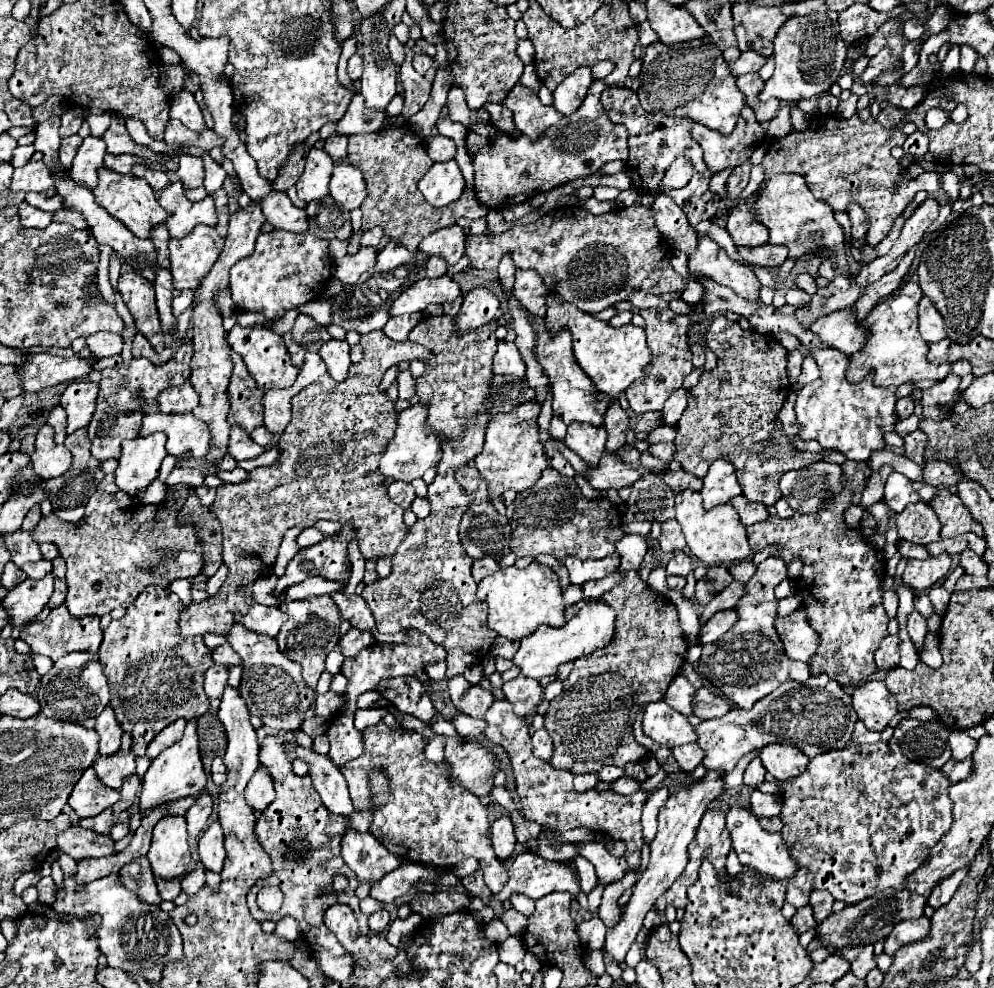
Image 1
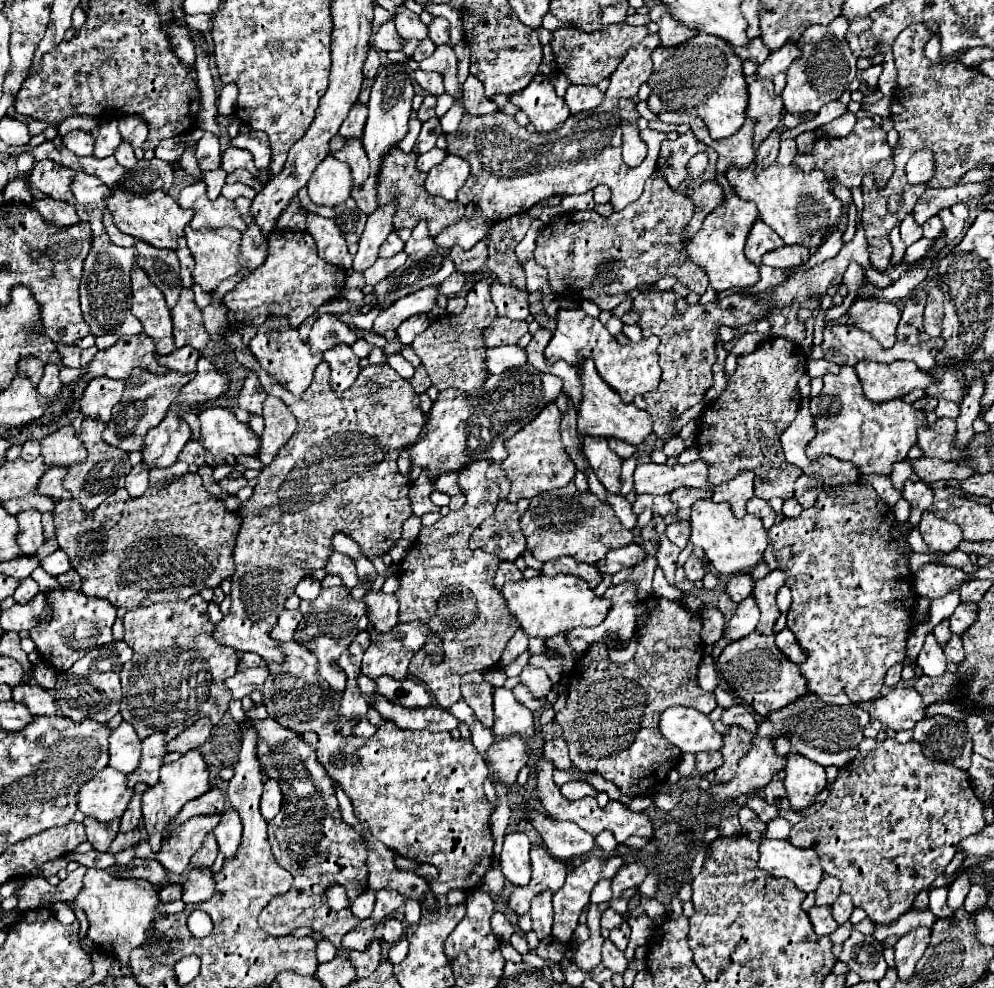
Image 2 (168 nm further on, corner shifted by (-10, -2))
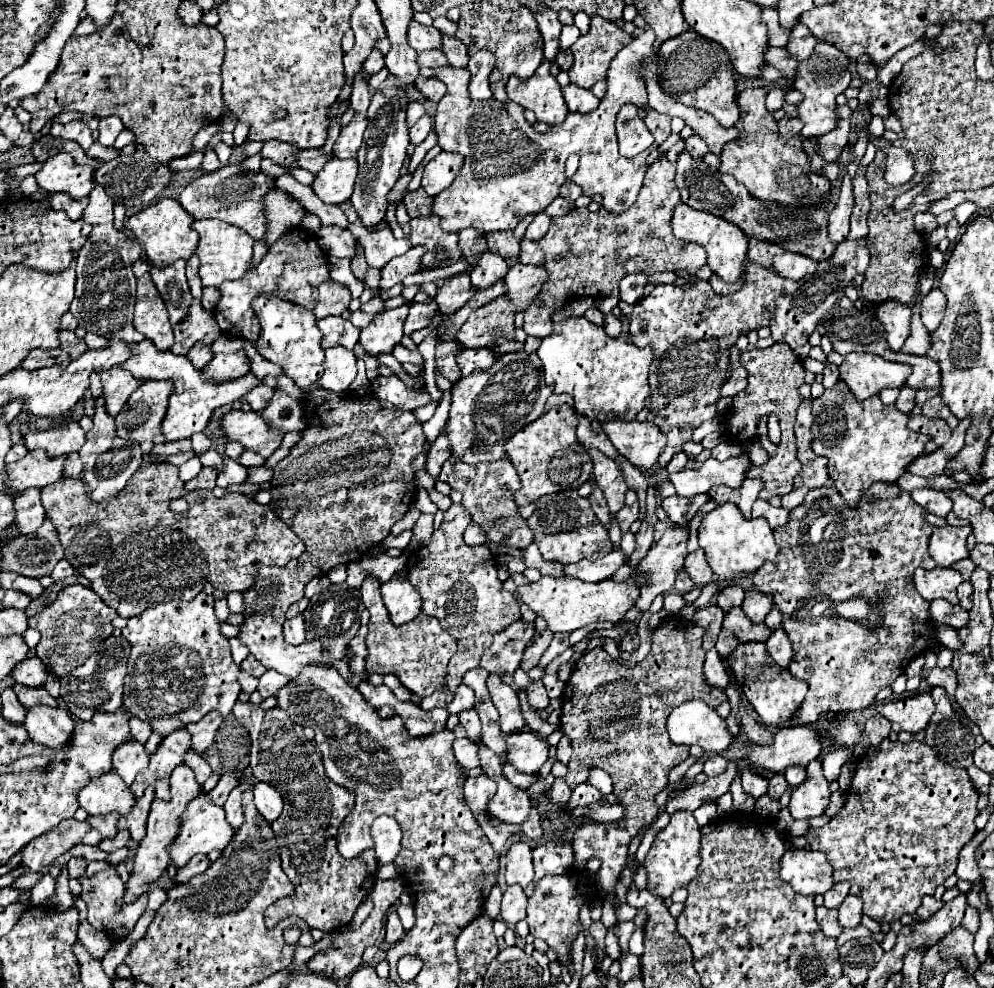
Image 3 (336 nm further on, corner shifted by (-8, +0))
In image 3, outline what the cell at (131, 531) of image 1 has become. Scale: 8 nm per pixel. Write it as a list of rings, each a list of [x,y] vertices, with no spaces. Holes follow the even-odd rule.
[[[143,461],[143,467],[135,471],[125,489],[109,501],[89,501],[89,489],[85,489],[81,477],[61,479],[41,489],[41,501],[47,511],[47,519],[59,533],[65,559],[91,581],[91,589],[121,617],[139,615],[153,605],[173,599],[189,601],[203,591],[205,583],[211,583],[215,589],[225,593],[245,593],[253,587],[255,575],[263,565],[285,567],[291,559],[305,553],[301,539],[271,511],[271,507],[247,499],[249,497],[243,493],[229,493],[223,497],[215,497],[211,491],[187,493],[175,465],[151,461]],[[175,497],[189,501],[191,507],[187,513],[175,515],[169,511],[169,503]]]

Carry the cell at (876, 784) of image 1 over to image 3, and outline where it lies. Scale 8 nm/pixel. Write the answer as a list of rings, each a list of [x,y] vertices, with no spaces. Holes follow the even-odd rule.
[[[885,739],[879,747],[869,747],[869,751],[859,757],[857,761],[857,769],[855,769],[855,775],[853,775],[853,783],[851,783],[851,789],[847,793],[847,801],[843,805],[843,809],[833,817],[833,821],[821,829],[811,829],[805,837],[807,841],[811,843],[811,849],[815,851],[821,851],[827,855],[829,863],[833,865],[835,873],[835,881],[849,881],[851,883],[851,895],[859,897],[863,901],[863,913],[875,921],[883,919],[883,921],[899,921],[903,915],[913,915],[915,909],[921,905],[921,899],[925,895],[933,895],[935,889],[939,885],[945,883],[945,879],[949,875],[955,873],[957,869],[957,861],[959,861],[959,851],[971,841],[971,837],[977,833],[977,827],[975,827],[975,817],[977,817],[977,789],[973,787],[969,775],[965,769],[957,769],[957,767],[951,767],[951,765],[945,765],[935,753],[933,749],[927,745],[927,743],[919,743],[919,741],[913,741],[913,743],[901,743],[901,741],[891,741],[891,739]]]

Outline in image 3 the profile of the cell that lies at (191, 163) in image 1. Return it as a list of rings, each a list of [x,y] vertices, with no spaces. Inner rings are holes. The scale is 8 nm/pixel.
[[[207,149],[205,151],[205,157],[203,157],[203,165],[201,167],[205,171],[217,171],[221,167],[221,163],[219,163],[219,159],[217,159],[217,155],[215,155],[213,149]]]

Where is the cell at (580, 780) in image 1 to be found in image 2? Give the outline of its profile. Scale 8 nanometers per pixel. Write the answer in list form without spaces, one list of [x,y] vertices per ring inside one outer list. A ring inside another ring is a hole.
[[[571,781],[571,783],[565,783],[561,787],[561,793],[567,797],[567,799],[579,799],[579,797],[595,797],[597,791],[593,789],[593,785],[585,783],[585,781]]]

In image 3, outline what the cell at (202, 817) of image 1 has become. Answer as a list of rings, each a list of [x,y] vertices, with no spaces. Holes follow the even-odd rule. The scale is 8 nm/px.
[[[197,855],[197,857],[193,857],[187,865],[183,865],[181,869],[177,869],[177,873],[175,873],[175,877],[173,877],[173,883],[185,883],[185,881],[189,881],[191,877],[203,873],[207,867],[209,867],[209,859],[207,859],[205,855]]]

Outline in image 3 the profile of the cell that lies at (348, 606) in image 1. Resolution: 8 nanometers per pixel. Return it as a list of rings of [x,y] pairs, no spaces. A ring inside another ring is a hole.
[[[391,579],[389,583],[383,583],[381,595],[395,625],[403,625],[421,613],[421,597],[407,579]]]

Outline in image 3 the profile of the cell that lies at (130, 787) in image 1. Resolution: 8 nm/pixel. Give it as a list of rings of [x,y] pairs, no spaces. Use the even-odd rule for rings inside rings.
[[[147,789],[145,795],[135,801],[133,809],[131,809],[127,815],[121,815],[121,817],[119,817],[119,823],[117,823],[119,829],[127,829],[127,831],[131,833],[131,839],[137,841],[137,843],[145,837],[147,815],[149,815],[149,809],[151,809],[153,799],[155,799],[153,789]]]

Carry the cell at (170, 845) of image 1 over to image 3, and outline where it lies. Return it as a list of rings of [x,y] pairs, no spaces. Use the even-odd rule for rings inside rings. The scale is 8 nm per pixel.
[[[199,795],[197,799],[193,799],[187,807],[187,811],[183,813],[183,823],[181,823],[181,831],[175,839],[175,843],[169,847],[169,855],[171,855],[171,863],[177,867],[183,867],[193,855],[197,853],[209,853],[213,849],[225,849],[227,843],[233,839],[235,831],[233,827],[227,823],[225,819],[225,811],[223,807],[217,807],[213,801],[209,801],[207,795]]]

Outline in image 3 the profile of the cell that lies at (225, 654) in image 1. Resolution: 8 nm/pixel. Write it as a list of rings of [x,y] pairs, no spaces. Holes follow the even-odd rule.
[[[249,655],[249,657],[241,663],[241,669],[245,669],[247,673],[251,673],[253,677],[261,677],[261,675],[267,671],[267,669],[265,669],[253,655]]]

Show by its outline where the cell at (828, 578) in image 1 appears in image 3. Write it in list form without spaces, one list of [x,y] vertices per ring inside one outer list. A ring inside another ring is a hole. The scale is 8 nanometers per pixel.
[[[873,483],[873,487],[869,487],[869,491],[861,497],[859,505],[857,507],[849,507],[845,505],[843,497],[833,491],[833,489],[813,489],[805,495],[803,503],[793,511],[791,519],[787,525],[783,525],[781,529],[775,529],[775,541],[779,543],[779,555],[775,561],[771,563],[765,563],[761,569],[757,569],[757,573],[753,573],[753,583],[757,589],[761,589],[763,593],[769,593],[773,595],[773,601],[777,605],[777,609],[781,611],[781,627],[783,631],[787,633],[791,645],[793,645],[793,659],[789,663],[789,671],[792,675],[795,675],[797,679],[803,679],[807,681],[809,685],[809,693],[807,693],[807,699],[805,703],[801,705],[797,717],[793,719],[793,725],[809,725],[809,723],[815,723],[821,713],[847,713],[847,711],[857,711],[857,709],[865,709],[869,707],[873,701],[875,701],[875,695],[883,689],[883,687],[889,687],[903,671],[905,667],[909,665],[909,661],[913,661],[913,657],[919,657],[919,655],[925,655],[925,651],[935,651],[939,653],[941,649],[941,641],[937,637],[937,629],[939,625],[931,621],[929,616],[930,603],[925,601],[921,595],[917,593],[913,581],[913,571],[917,567],[935,567],[935,561],[931,559],[927,547],[929,547],[929,537],[933,533],[933,525],[927,523],[925,519],[925,509],[921,509],[921,505],[917,505],[909,493],[901,491],[895,483]],[[863,597],[867,599],[870,605],[870,612],[868,616],[862,621],[849,621],[849,619],[843,619],[837,615],[835,611],[835,605],[841,603],[841,601],[849,601],[854,598]]]

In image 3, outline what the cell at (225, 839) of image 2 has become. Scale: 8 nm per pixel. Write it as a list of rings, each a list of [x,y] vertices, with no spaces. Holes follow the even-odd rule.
[[[239,783],[231,793],[225,807],[227,813],[227,821],[231,823],[231,827],[237,831],[243,825],[243,809],[241,809],[241,793],[245,793],[245,789],[253,789],[253,783]]]

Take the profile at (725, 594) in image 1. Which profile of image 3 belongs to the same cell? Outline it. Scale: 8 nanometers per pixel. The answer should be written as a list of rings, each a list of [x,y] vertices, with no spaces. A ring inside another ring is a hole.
[[[707,605],[703,609],[699,609],[695,615],[693,615],[693,623],[703,627],[705,629],[705,639],[703,639],[703,649],[709,651],[715,647],[717,643],[717,635],[721,631],[721,625],[723,625],[723,611],[721,607],[717,605]]]

